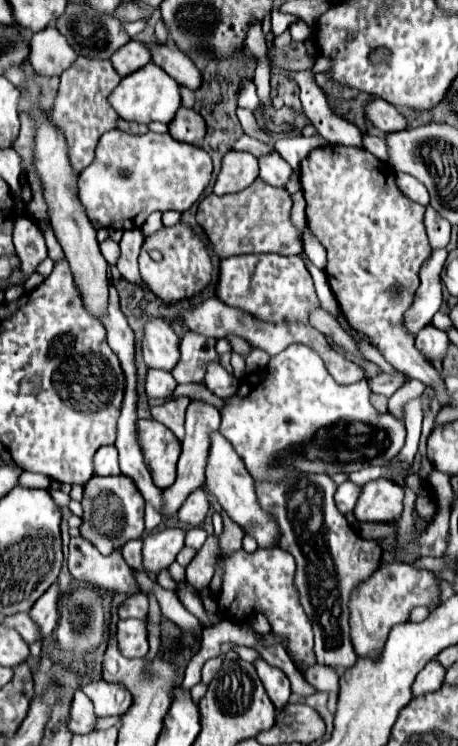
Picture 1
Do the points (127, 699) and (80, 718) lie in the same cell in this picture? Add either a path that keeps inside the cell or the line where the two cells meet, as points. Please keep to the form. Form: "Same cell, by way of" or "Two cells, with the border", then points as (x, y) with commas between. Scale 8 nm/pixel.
Two cells, with the border (80, 689), (87, 695), (87, 698), (89, 698), (89, 700), (91, 700), (91, 702), (93, 703), (94, 711), (98, 718)

